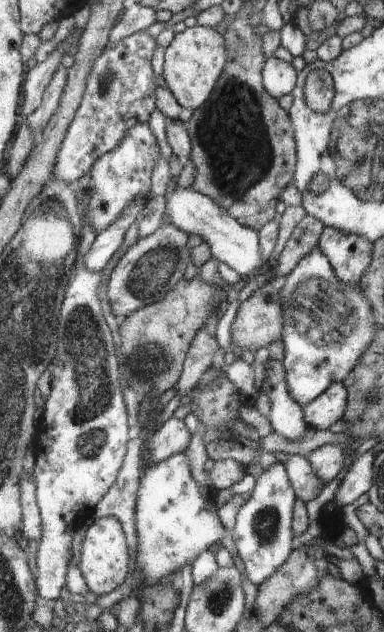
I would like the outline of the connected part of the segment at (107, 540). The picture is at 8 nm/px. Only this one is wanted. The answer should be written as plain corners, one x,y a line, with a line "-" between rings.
111,516
96,518
93,524
85,529
82,541
78,568
82,571
88,591
98,596
111,593
129,575
129,549
119,520

